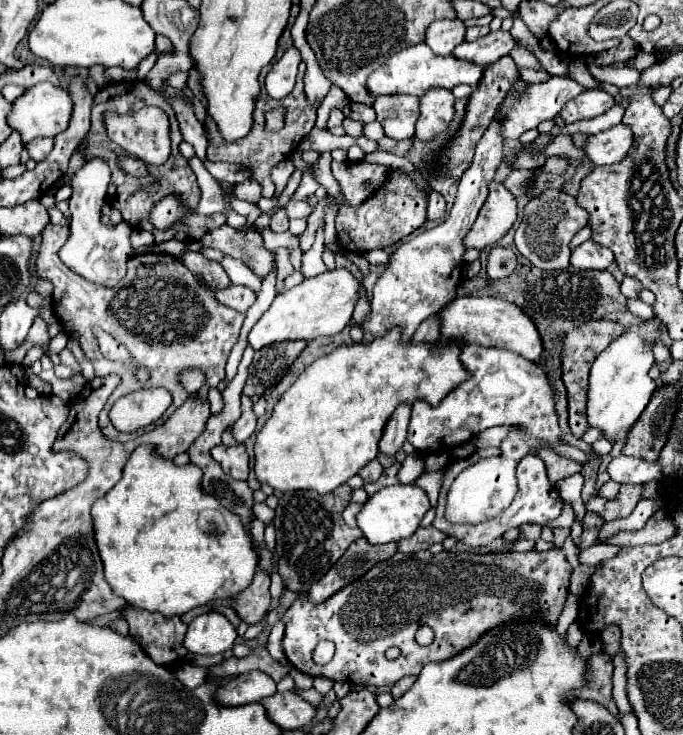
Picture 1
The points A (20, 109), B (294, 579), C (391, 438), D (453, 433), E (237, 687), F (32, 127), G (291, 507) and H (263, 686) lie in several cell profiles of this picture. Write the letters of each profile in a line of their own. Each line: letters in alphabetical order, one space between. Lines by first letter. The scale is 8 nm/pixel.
A F
B G
C
D
E H

